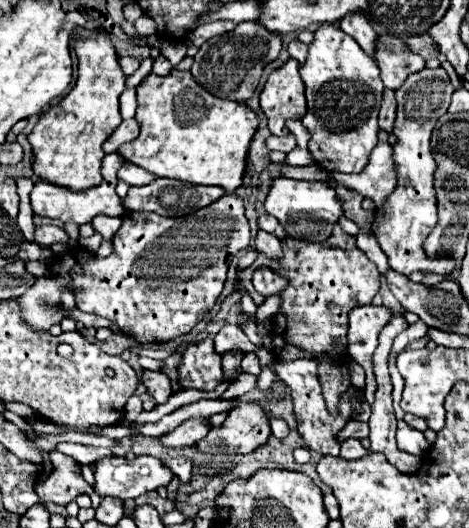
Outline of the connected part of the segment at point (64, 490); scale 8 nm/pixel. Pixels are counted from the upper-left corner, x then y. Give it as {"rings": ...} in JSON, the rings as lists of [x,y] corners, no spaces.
{"rings":[[[58,451],[50,453],[50,461],[54,465],[54,473],[44,481],[36,483],[36,493],[40,497],[40,503],[56,503],[56,505],[68,505],[78,495],[94,495],[94,489],[84,481],[80,475],[80,465]]]}

